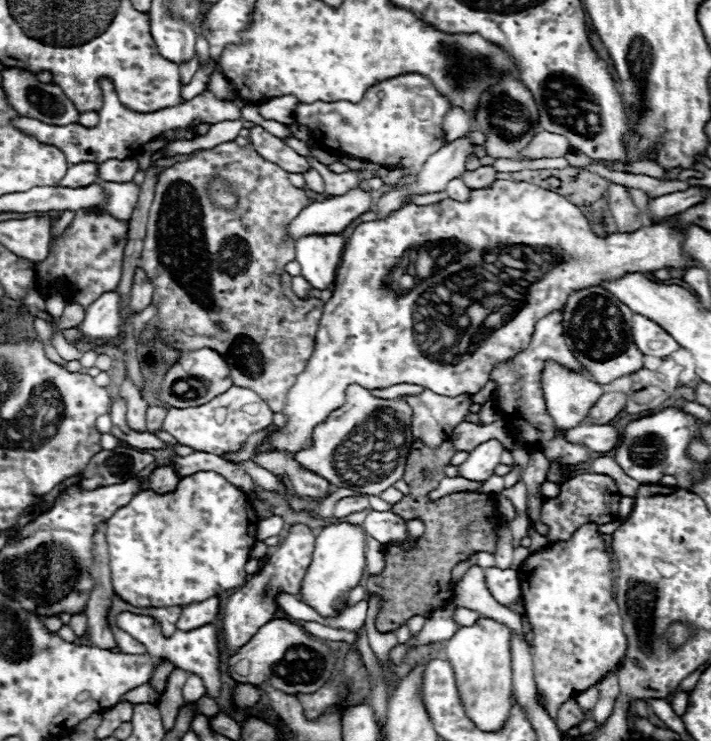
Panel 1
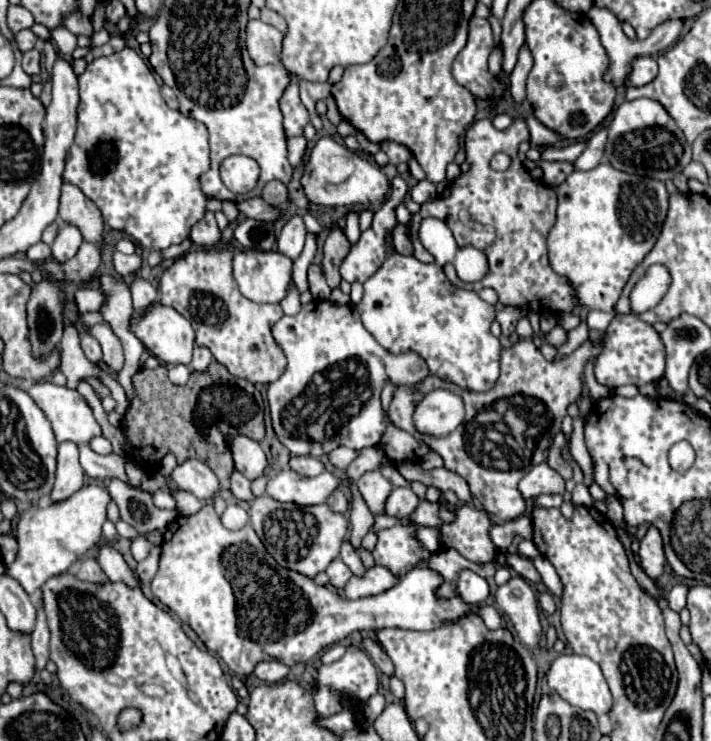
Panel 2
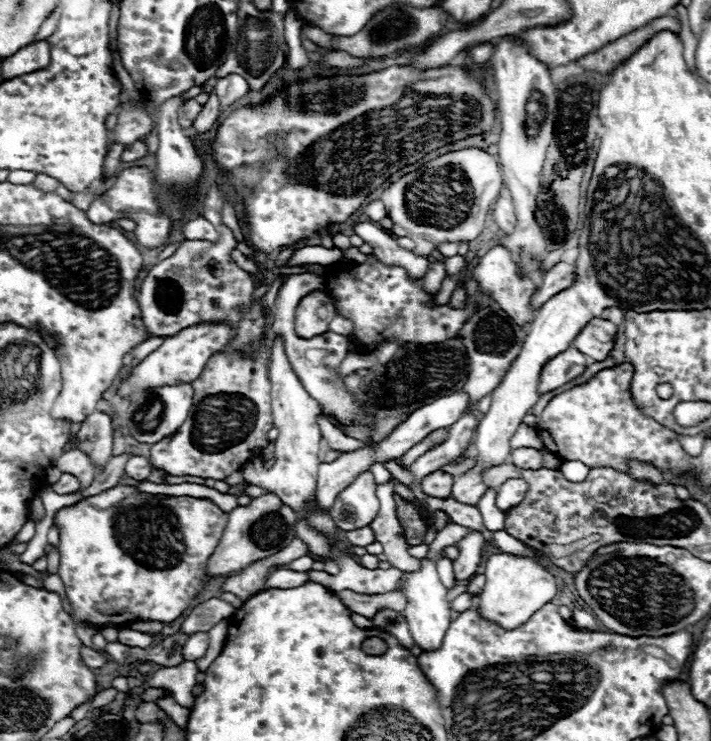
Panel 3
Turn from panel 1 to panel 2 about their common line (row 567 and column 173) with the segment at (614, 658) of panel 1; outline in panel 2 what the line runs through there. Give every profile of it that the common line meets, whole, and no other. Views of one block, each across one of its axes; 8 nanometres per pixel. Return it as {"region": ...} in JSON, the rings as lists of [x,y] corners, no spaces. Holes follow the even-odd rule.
{"region":[[[206,504],[194,516],[176,518],[164,532],[160,568],[152,580],[152,594],[168,606],[184,624],[188,624],[208,650],[216,652],[232,672],[238,676],[250,676],[258,662],[278,660],[288,666],[298,662],[308,662],[322,648],[340,642],[354,630],[382,630],[382,628],[402,628],[402,630],[432,630],[444,624],[458,622],[466,614],[478,614],[478,606],[464,602],[460,596],[438,598],[432,592],[432,578],[442,578],[438,572],[428,568],[410,570],[398,584],[390,590],[358,598],[344,600],[326,586],[318,586],[312,578],[280,566],[264,548],[252,526],[244,526],[234,532],[224,528],[220,516],[214,512],[212,504]]]}

